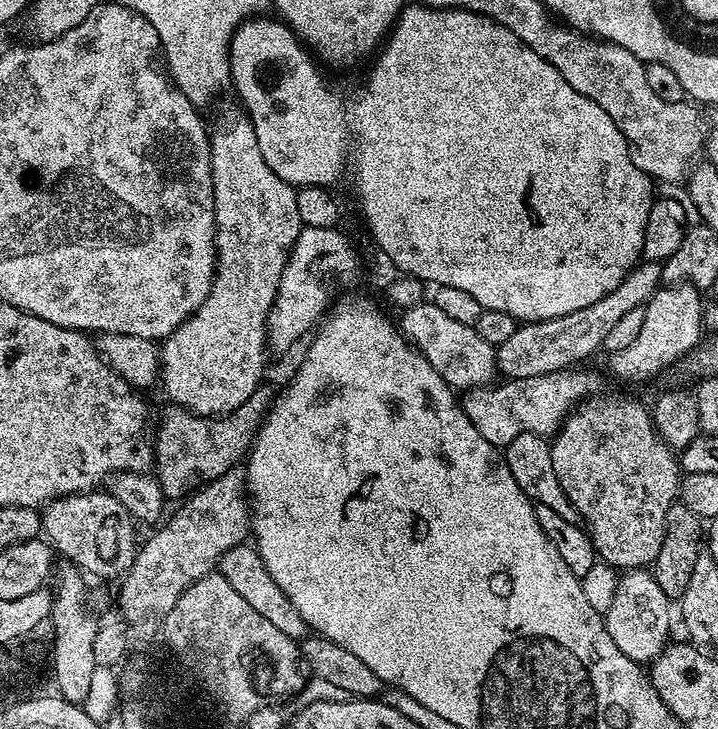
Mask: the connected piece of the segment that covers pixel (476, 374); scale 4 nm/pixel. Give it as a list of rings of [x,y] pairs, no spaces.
[[[430,302],[415,304],[403,309],[401,316],[404,317],[398,320],[405,340],[428,359],[430,366],[442,374],[442,378],[453,390],[471,390],[477,386],[491,385],[498,372],[493,344],[482,339],[475,327],[462,326],[462,322],[442,314],[438,306]]]

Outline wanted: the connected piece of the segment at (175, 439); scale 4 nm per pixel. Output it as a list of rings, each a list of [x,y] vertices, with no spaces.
[[[267,386],[258,387],[250,398],[246,398],[246,402],[242,402],[242,406],[227,416],[196,416],[182,406],[165,403],[151,437],[154,475],[165,497],[187,497],[201,486],[235,469],[247,457],[273,399],[274,392]]]

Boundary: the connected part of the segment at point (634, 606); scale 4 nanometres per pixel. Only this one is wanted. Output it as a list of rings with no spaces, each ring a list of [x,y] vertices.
[[[631,569],[620,576],[613,605],[604,613],[605,628],[622,654],[639,664],[650,664],[664,651],[669,641],[672,602],[659,589],[658,582],[645,569]]]

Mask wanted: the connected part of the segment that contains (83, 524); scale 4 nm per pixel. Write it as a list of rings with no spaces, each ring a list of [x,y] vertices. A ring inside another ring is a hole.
[[[107,490],[79,492],[49,500],[42,509],[42,532],[67,563],[92,576],[123,577],[134,563],[138,549],[137,521]]]

